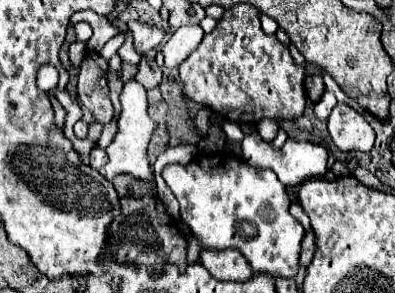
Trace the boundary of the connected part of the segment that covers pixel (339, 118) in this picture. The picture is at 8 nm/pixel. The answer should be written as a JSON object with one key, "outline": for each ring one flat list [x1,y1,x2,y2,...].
{"outline":[[335,105,329,119,327,129,333,143,341,151,363,151,369,153,373,149,375,133,371,125,349,105]]}

